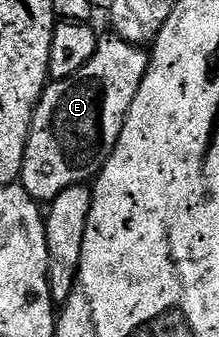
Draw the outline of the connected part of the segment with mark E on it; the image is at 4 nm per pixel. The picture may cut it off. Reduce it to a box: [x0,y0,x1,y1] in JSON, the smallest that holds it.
[20,38,150,202]

